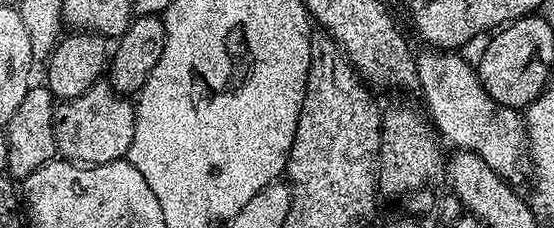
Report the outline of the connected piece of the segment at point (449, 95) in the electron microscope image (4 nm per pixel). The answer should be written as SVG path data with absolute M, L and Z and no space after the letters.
M423 50L415 58L418 91L423 91L428 115L440 135L462 151L473 152L504 180L517 181L530 173L530 148L524 117L514 108L501 107L479 81L478 71L451 50Z

